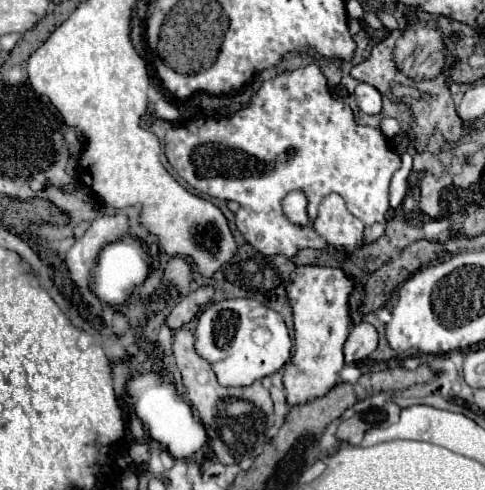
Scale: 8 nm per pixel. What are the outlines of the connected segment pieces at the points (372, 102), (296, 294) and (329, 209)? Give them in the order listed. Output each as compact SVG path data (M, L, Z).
M359 83L357 89L355 89L355 99L357 99L357 105L363 113L379 113L381 111L381 93L367 85L367 83Z
M299 265L293 269L289 283L285 287L287 301L293 311L293 323L295 323L295 355L283 367L283 383L285 383L289 405L299 405L317 399L337 385L339 371L343 369L343 343L349 335L349 297L353 293L353 287L355 287L355 279L347 275L341 267Z
M331 193L321 201L313 229L325 239L327 251L341 247L347 255L351 255L363 245L365 225L345 209L345 203L337 193Z

